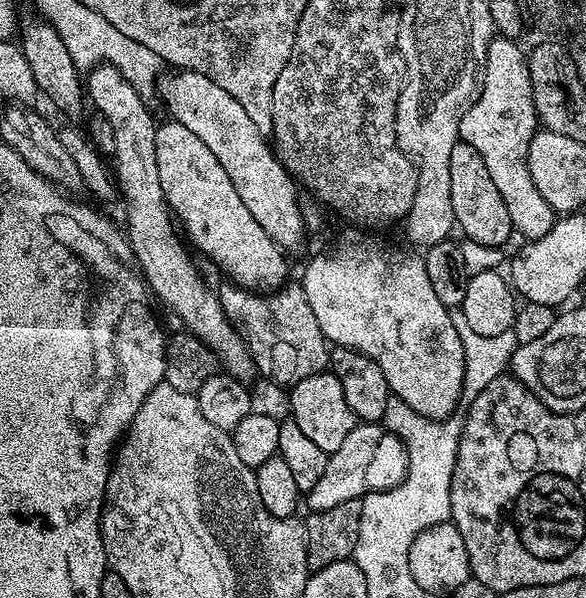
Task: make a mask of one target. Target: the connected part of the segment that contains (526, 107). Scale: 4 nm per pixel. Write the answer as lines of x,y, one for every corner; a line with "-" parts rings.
496,36
491,39
479,94
465,116
461,116
459,136
462,142
477,148
481,160
485,160
485,168
489,168
489,176
497,192
501,192
501,200
505,200
512,231
530,240
545,236
545,232
553,228
557,215
545,196
537,192
533,176
529,176
527,149
540,121
535,115
527,54
519,45
514,38

